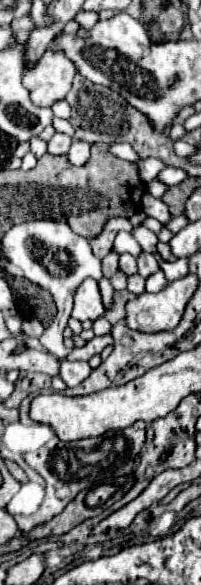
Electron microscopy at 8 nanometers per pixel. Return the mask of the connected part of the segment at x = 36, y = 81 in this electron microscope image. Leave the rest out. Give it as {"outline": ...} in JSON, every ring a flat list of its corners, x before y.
{"outline":[[46,50,34,70,24,70,22,82,30,90,34,104,52,108,54,102,66,98,76,72,74,64,64,56,64,52]]}

